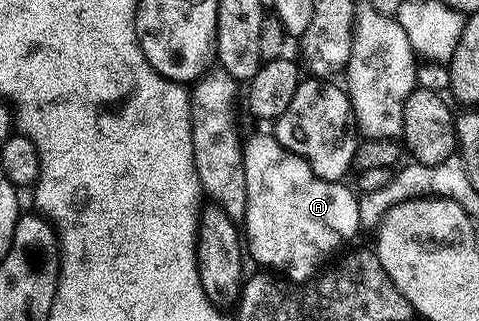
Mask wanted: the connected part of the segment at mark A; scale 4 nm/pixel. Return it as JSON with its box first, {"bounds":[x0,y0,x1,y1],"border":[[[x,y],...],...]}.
{"bounds":[242,133,362,284],"border":[[[272,133],[250,136],[243,144],[242,154],[246,173],[246,213],[242,227],[246,232],[246,251],[251,262],[253,259],[261,263],[264,266],[261,268],[279,273],[295,284],[315,279],[321,268],[333,258],[331,255],[362,231],[357,192],[351,186],[344,187],[343,182],[331,183],[318,177],[305,159],[286,150]]]}

